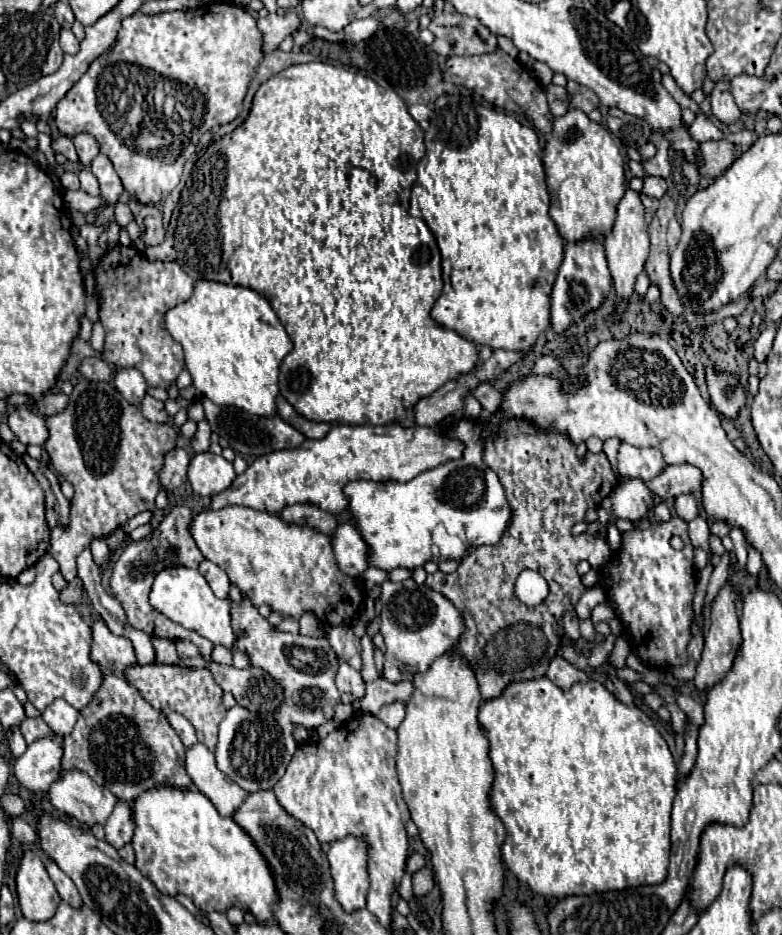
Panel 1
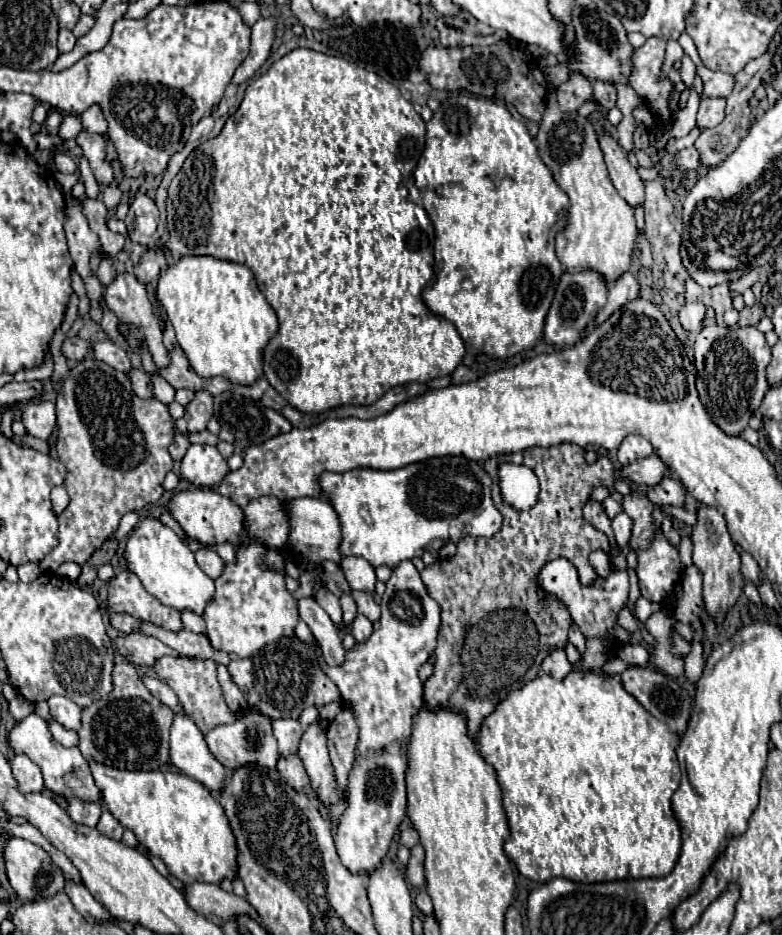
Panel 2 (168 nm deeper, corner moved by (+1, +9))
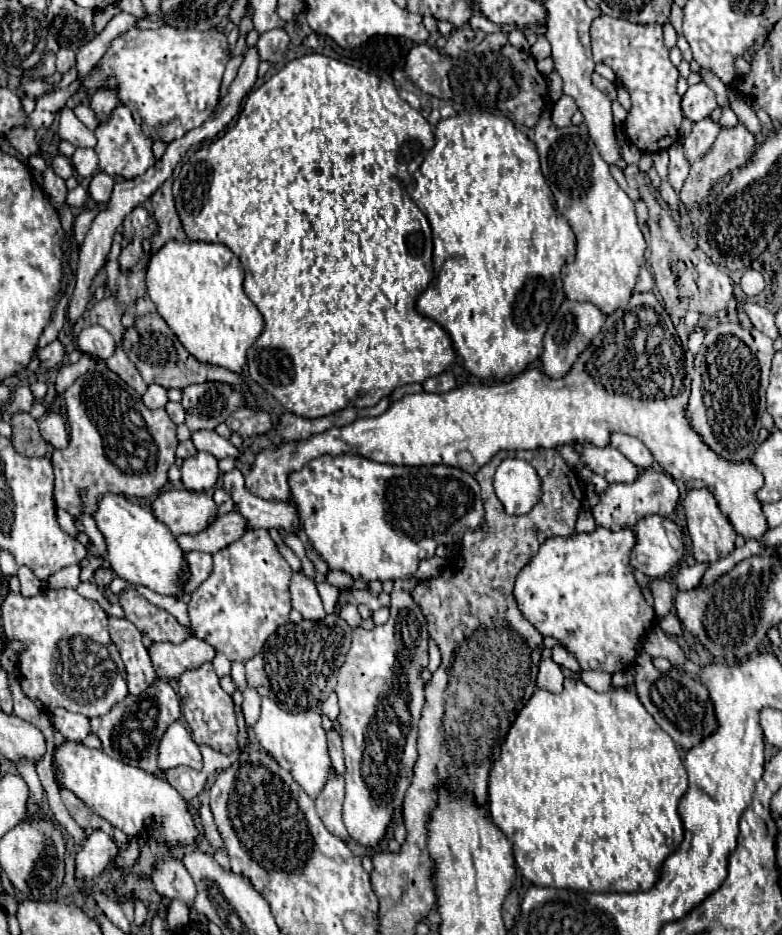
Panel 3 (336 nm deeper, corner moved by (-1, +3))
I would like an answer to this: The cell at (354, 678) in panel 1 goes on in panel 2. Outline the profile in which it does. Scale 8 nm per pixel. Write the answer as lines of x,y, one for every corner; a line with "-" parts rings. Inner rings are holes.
305,597
299,599
297,603
299,607
299,615
301,619
309,625
309,629
313,631
315,639
319,641
319,647
323,651
323,657
329,665
339,665
343,663
343,655
345,655
345,647
343,647
343,639
339,629
331,623
329,615
317,605
317,601
313,597

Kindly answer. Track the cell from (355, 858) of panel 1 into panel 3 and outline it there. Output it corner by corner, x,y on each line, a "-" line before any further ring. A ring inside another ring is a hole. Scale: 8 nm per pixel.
395,587
391,593
391,615
389,621
377,625
373,631
355,629
353,643
347,653
347,659
339,671
337,697
339,697
339,717
333,721
335,731
343,737
343,755
345,755
345,803
343,803
343,821
349,831
349,837
363,845
375,847
397,809
401,809
403,795
413,779
413,763
417,761
417,723
423,709
423,681
421,671
429,663
427,655
427,623
419,607
407,591

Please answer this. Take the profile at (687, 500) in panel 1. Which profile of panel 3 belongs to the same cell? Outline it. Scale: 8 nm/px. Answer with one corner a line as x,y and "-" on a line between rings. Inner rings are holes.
645,469
639,473
637,481
633,481
633,483
611,483
605,489
605,493
599,495
599,503
591,509
591,515
597,525
617,531
621,527
635,525
641,517
647,517
653,513
667,517
675,509
677,501
679,501
679,489
677,489
673,477
665,475
663,471

